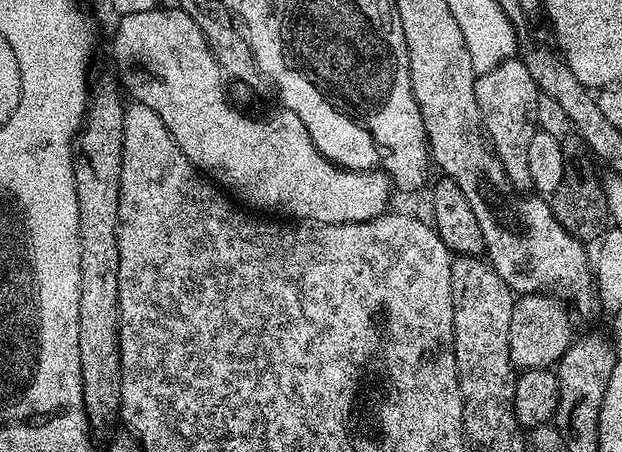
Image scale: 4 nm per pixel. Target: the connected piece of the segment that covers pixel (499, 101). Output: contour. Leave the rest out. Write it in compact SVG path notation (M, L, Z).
M521 59L499 63L499 67L480 74L475 83L475 99L479 103L486 138L505 168L509 182L518 191L528 190L531 185L527 147L531 147L531 139L539 131L537 97L539 98L539 90L535 79L531 79L531 71L527 71L525 62Z

